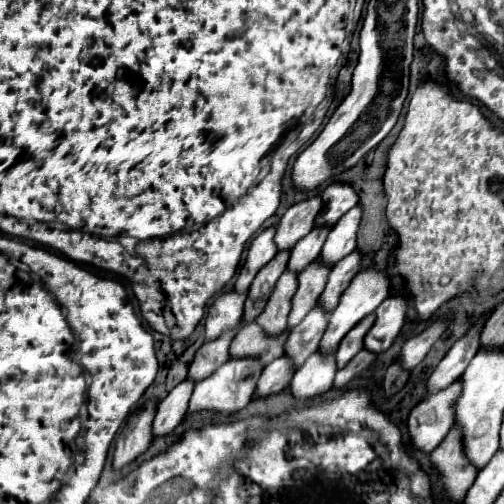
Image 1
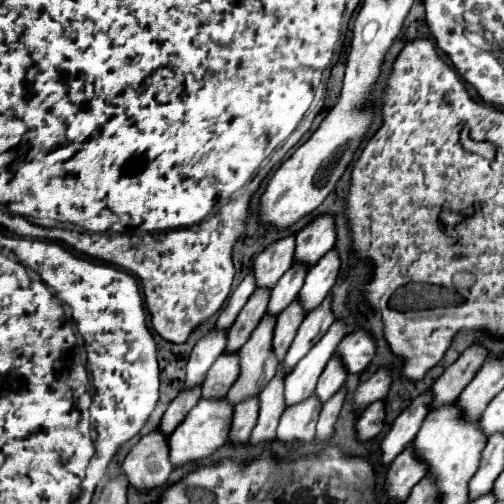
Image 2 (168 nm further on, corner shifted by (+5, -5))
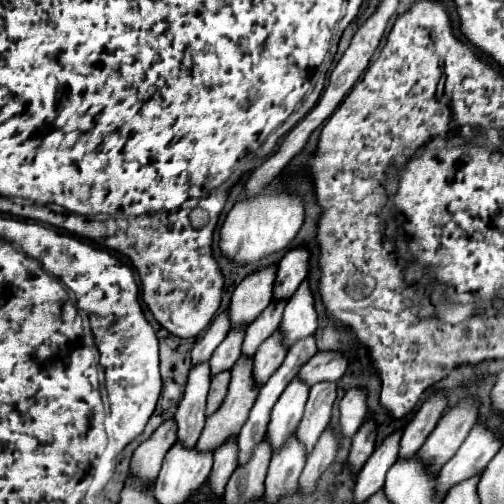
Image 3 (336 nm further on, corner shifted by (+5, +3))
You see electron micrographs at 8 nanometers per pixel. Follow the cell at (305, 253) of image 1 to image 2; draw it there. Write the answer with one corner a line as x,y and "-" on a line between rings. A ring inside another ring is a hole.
293,264
291,270
287,274
283,274
283,278
271,290
271,300
269,300
269,306
267,306
267,314
279,316
279,312
283,312
299,296
305,274
307,274
307,268
303,268
299,264

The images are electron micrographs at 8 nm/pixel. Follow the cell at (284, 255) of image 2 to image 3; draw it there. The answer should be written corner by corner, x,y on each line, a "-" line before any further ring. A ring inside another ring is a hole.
271,264
245,276
237,284
229,306
231,326
251,324
259,316
259,312
273,300
275,276
277,276
277,264

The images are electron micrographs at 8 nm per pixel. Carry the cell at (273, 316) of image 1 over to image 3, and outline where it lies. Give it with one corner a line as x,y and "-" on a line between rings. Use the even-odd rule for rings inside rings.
241,356
235,362
235,368
231,368
231,382
229,382
229,390
227,390
225,400
221,402
219,410
213,412
211,416
207,416
207,420
205,420
205,428
201,432
197,448
199,450
207,450
207,448
215,450
215,448
219,448
217,444
221,444
223,440
227,440
229,436
237,436
239,428
247,422
249,410
253,408
253,404
257,400
257,394
259,394
259,386
257,386
257,380
253,378
253,358

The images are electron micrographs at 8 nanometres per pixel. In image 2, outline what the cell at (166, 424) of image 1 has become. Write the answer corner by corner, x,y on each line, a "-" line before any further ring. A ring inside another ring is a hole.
159,430
143,436
139,444
127,454
121,468
129,486
137,492
163,488
173,470
165,436
159,434

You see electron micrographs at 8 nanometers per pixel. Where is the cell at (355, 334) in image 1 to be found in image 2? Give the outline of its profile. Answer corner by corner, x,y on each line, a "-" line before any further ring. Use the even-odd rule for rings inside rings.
333,358
333,360
325,366
325,370
323,370
323,374
321,374
319,382
317,382
317,388
315,388
315,394
317,394
319,402
325,404
325,402
343,386
345,378
347,378
347,372
345,372
343,366

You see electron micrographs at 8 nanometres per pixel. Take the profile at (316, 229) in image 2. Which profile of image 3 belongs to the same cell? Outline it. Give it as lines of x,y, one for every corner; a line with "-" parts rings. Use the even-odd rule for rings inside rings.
297,246
285,252
277,270
277,280
273,290
275,298
291,298
291,294
297,290
297,286
309,272
309,258
311,252
305,246

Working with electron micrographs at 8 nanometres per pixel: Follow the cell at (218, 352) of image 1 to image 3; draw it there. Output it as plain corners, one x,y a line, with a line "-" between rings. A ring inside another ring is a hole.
169,418
151,434
151,438
139,444
131,460
131,472
143,478
145,484
155,482
163,456
167,454
171,444
175,444
175,440
177,440
177,422
175,418

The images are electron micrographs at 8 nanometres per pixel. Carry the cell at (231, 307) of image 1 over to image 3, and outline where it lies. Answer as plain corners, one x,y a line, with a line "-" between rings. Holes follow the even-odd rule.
199,362
191,368
185,394
175,414
179,424
177,438
183,444
195,446
199,440
199,434
203,430
203,420
205,420
205,398
209,390
209,380
211,380
211,370
207,362

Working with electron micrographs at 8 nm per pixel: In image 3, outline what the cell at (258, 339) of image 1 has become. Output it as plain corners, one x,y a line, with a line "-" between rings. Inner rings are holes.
219,372
211,378
211,388
209,388
209,396
207,396
207,414
215,412
215,408
219,408
219,404
223,402
229,378
231,378
229,372

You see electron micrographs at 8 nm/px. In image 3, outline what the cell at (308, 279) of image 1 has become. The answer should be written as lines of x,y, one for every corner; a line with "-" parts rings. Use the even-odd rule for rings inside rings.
279,330
273,332
267,340
263,340
263,344
257,348
255,354
255,366
253,366
253,376
259,384
265,384
267,378
281,366
287,348
283,346
283,338
279,338

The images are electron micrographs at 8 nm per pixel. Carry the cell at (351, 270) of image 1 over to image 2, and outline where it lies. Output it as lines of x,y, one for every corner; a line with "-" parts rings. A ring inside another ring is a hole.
327,296
319,310
315,308
309,316
305,316
305,320
303,320
303,324
301,324
301,328
299,328
287,356
285,356
285,360
283,360
283,374
289,374
295,368
295,364
303,356
307,356
307,352
323,338
323,334
333,324
331,316
333,316
331,314
331,298

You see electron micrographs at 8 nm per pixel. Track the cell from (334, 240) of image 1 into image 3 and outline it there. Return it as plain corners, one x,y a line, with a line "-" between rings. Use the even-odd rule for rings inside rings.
303,280
297,292
289,298
285,306
283,322
281,322
281,332
285,334
287,348
295,340
313,334
317,330
315,320
317,320
317,312
313,306
313,290
311,290
309,280

